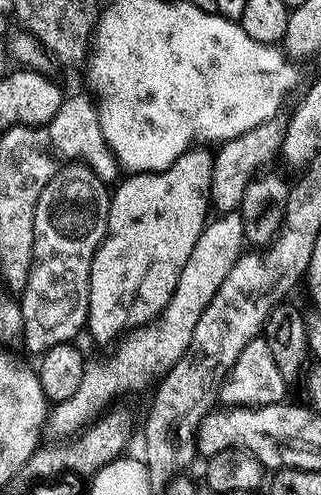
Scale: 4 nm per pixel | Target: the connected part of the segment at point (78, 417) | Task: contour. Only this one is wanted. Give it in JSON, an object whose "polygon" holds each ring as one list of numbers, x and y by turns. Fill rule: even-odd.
{"polygon":[[240,211,217,214,214,217,214,220,212,217,206,223,205,229,199,234,199,242,195,242,191,249,191,258,187,258,187,266,183,266,183,274,179,274,175,294,171,302,167,302,159,319,148,329,132,335,129,338,131,340,126,345,121,345,119,352,106,364,86,363,79,390,75,390,71,398,52,405,48,425,51,432,53,428,54,437,67,438,79,432,103,412,115,396,131,392,140,384,147,383,155,368,168,369,187,350,191,334,195,334,195,325,199,323,199,314,207,310,211,298,215,298,215,290,219,290,223,278,227,278,231,266,235,266,247,244,245,224,241,221]]}

